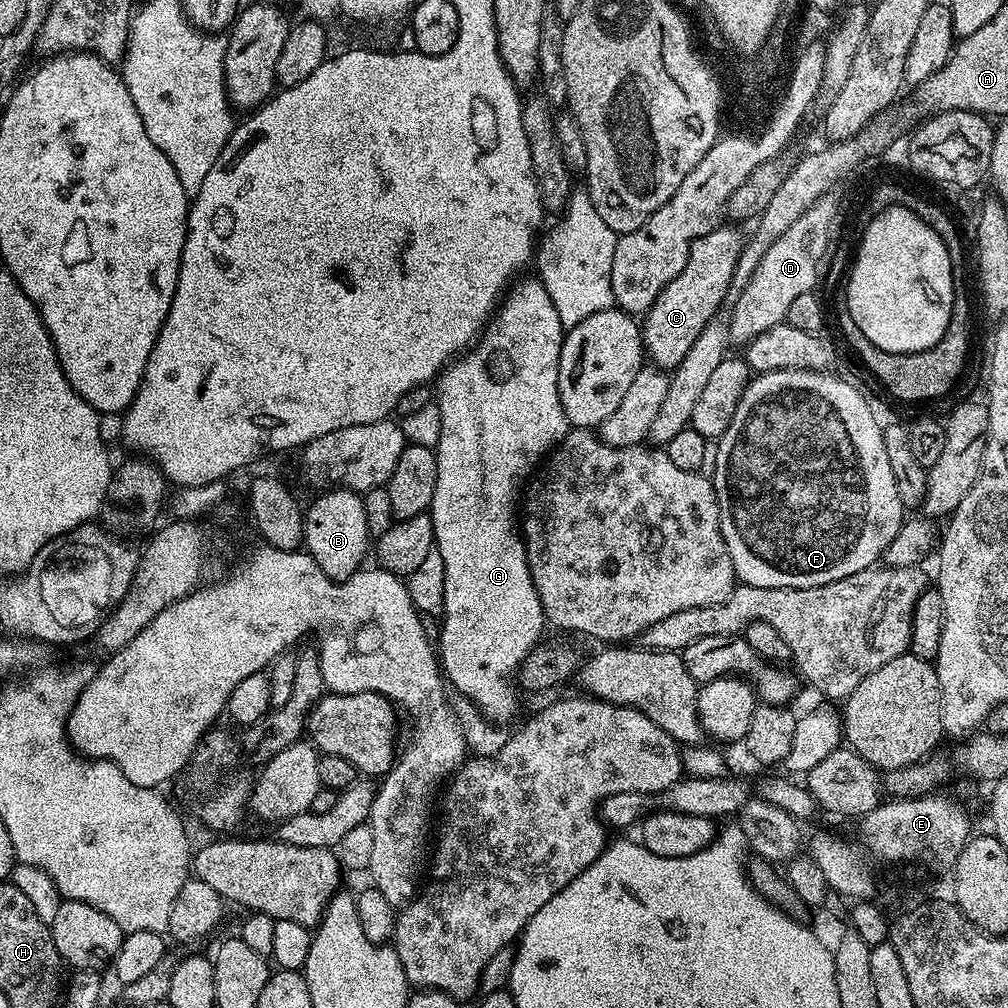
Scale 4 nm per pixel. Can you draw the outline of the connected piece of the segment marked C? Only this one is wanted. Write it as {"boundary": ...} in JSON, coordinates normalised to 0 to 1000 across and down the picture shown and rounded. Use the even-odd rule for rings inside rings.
{"boundary":[[[711,224],[704,232],[693,234],[690,237],[687,242],[685,256],[681,260],[677,272],[673,272],[673,276],[669,276],[669,280],[661,283],[655,295],[649,300],[649,304],[638,314],[637,336],[642,356],[656,367],[669,367],[674,363],[677,355],[681,355],[681,351],[685,348],[685,343],[688,343],[692,331],[696,331],[696,327],[704,318],[711,316],[713,310],[710,309],[717,304],[722,290],[727,289],[726,273],[729,270],[733,252],[739,246],[740,238],[738,234],[734,235],[734,230],[730,227],[733,225],[718,225]]]}

